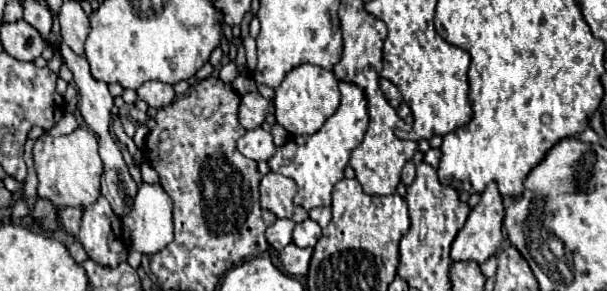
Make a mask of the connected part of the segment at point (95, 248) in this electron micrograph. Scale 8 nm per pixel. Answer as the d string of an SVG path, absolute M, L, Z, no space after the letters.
M102 195L98 197L96 203L84 207L78 239L84 245L90 259L98 261L100 265L118 265L118 261L124 261L122 229L112 227L114 219L116 213Z

